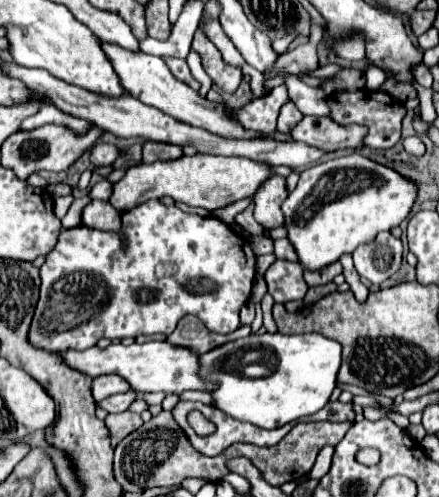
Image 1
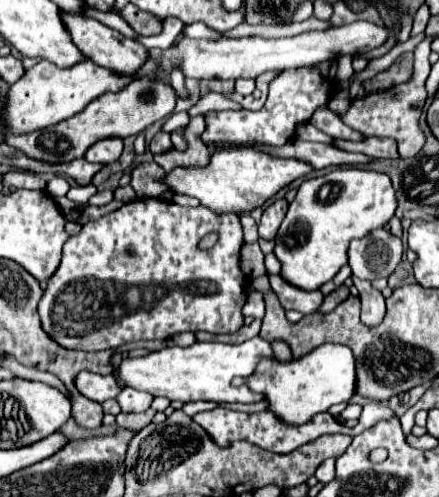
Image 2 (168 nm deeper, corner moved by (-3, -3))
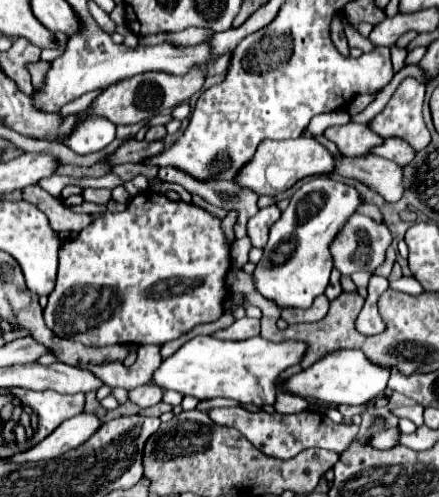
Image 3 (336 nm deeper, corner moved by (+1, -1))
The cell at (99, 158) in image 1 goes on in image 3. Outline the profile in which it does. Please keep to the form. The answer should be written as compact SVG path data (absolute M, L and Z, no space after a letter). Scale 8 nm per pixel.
M97 117L77 125L73 133L65 139L65 145L79 155L89 155L103 151L113 141L115 141L115 125L103 117Z

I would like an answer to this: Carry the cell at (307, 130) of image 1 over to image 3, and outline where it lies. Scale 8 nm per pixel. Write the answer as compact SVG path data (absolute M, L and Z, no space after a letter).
M387 137L383 141L383 145L377 145L373 147L373 155L379 155L379 157L385 157L397 165L407 165L411 163L415 151L403 141L403 139L397 139L397 137Z

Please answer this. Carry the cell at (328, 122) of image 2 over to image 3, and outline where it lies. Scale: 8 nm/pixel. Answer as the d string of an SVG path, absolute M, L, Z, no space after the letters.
M359 123L333 125L333 127L327 127L323 135L329 141L333 141L343 155L349 155L349 157L367 155L371 147L383 143L379 135L375 135L367 125L359 125Z

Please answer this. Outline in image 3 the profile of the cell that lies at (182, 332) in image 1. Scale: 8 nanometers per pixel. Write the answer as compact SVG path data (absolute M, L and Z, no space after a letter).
M243 317L239 321L235 321L231 327L215 331L213 335L219 337L219 339L249 339L249 337L255 337L255 335L259 335L259 319Z

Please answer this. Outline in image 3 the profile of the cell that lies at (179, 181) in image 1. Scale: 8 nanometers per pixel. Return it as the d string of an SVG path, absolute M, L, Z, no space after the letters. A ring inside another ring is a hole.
M299 137L293 141L263 141L261 147L257 147L257 153L253 155L253 159L249 163L245 163L245 167L241 167L241 171L237 173L237 179L233 183L237 183L239 187L245 187L245 189L251 189L259 197L263 197L263 195L273 197L277 193L287 191L291 185L295 185L303 177L325 175L331 171L333 171L333 155L311 137ZM271 169L285 169L285 175L273 177Z

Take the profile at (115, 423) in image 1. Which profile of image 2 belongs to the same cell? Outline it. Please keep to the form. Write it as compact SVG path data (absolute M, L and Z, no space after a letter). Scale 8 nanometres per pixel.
M153 409L143 411L143 413L119 413L117 415L117 425L125 427L125 429L141 431L143 427L147 427L153 421L153 415L155 415Z

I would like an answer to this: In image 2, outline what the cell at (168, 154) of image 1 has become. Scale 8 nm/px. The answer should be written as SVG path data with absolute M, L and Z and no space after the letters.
M159 131L159 133L151 139L151 145L149 145L149 149L151 149L153 155L165 153L169 147L171 147L171 137L169 137L169 133L163 133L163 131Z

